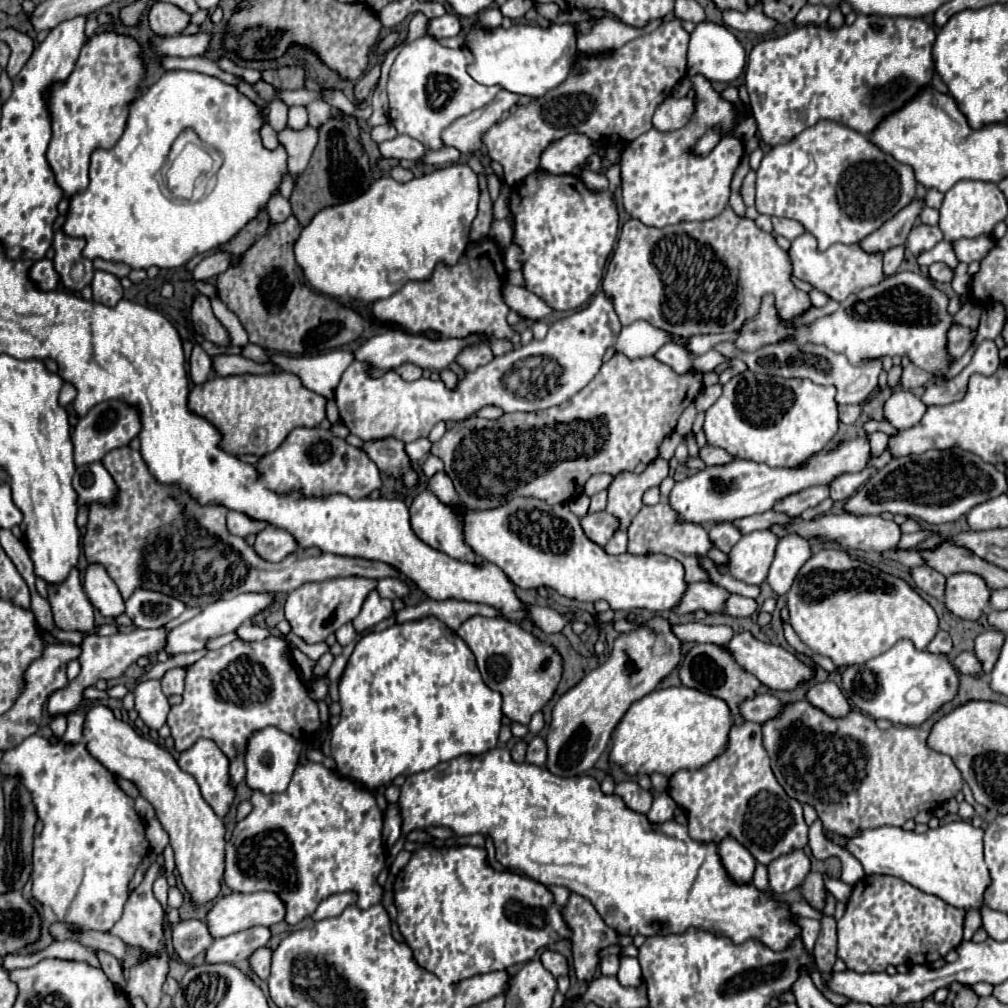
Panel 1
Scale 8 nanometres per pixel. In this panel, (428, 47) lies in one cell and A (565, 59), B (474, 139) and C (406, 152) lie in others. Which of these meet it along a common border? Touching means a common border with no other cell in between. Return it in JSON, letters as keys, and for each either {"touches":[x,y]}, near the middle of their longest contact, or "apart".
{"A":{"touches":[472,76]},"B":{"touches":[464,115]},"C":{"touches":[414,138]}}

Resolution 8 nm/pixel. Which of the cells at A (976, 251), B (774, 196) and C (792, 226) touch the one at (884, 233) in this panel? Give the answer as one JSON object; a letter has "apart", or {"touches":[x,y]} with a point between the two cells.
{"A":"apart","B":{"touches":[887,220]},"C":"apart"}

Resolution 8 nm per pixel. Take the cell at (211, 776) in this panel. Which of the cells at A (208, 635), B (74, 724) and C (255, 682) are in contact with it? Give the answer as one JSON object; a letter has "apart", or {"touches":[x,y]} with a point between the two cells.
{"A":"apart","B":"apart","C":{"touches":[210,740]}}

